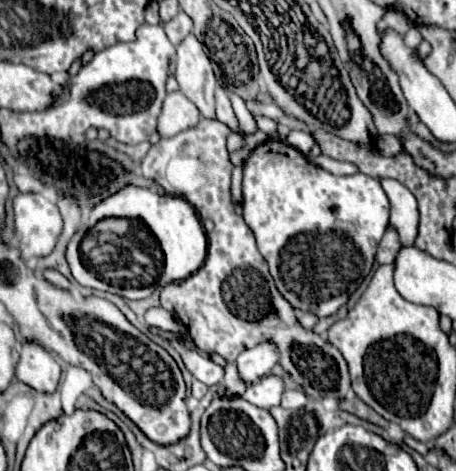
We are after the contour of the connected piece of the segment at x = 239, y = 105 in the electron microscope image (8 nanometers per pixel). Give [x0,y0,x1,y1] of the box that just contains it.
[231,96,257,134]

